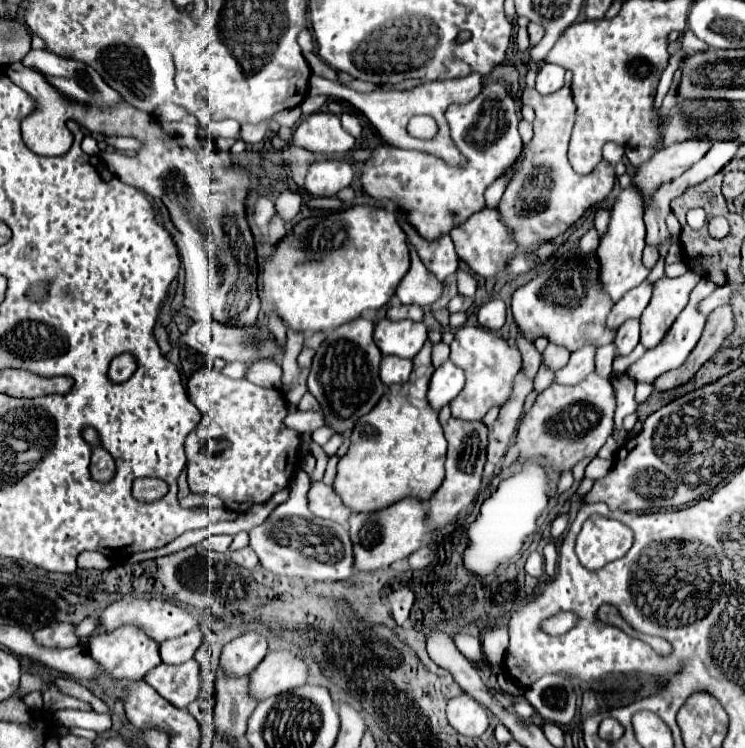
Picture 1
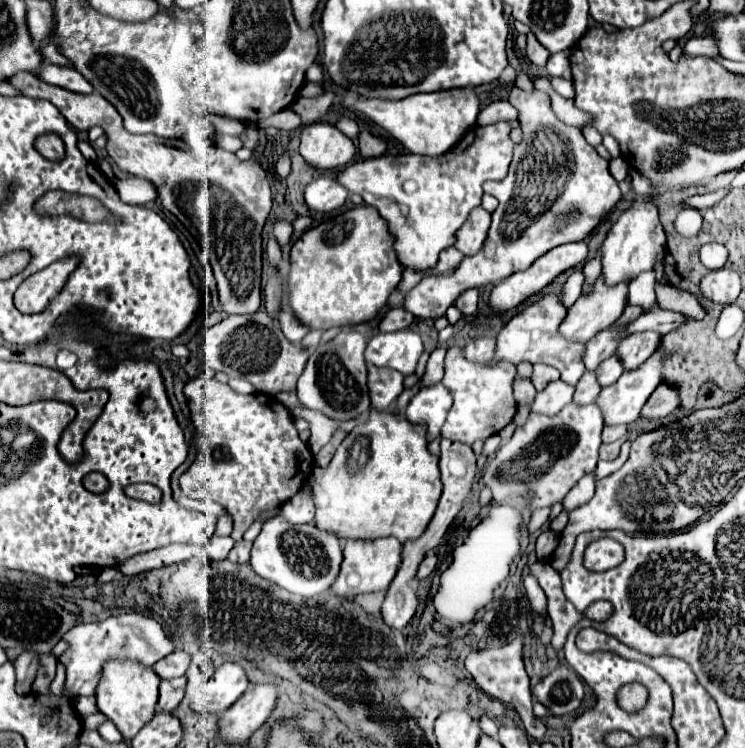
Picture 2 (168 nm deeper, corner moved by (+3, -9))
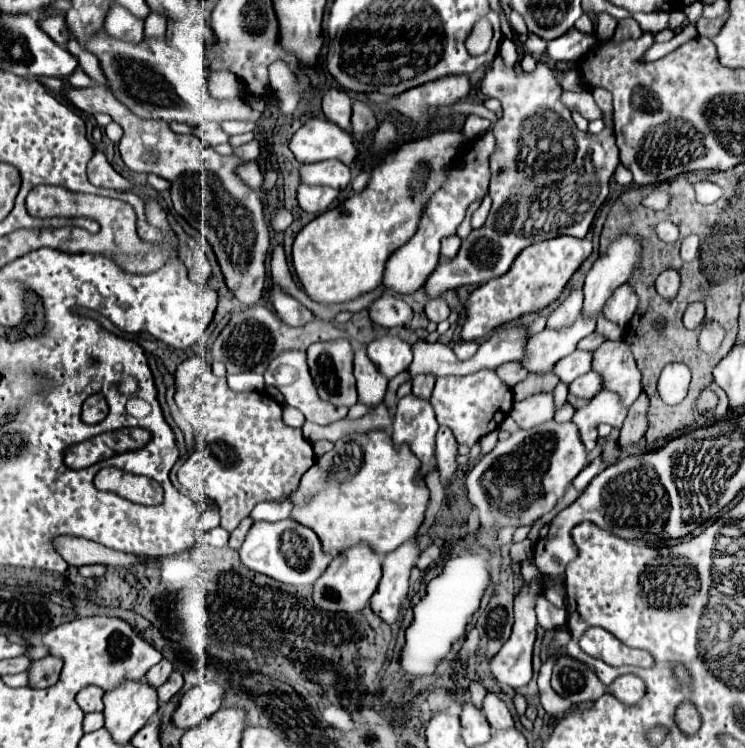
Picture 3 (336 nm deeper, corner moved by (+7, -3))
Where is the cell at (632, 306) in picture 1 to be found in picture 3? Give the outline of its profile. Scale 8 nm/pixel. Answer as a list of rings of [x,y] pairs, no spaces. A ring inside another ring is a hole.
[[[573,351],[565,359],[557,361],[557,365],[553,367],[553,373],[559,377],[561,383],[571,385],[573,379],[577,379],[577,377],[581,377],[581,375],[591,371],[591,357],[593,357],[593,353]]]

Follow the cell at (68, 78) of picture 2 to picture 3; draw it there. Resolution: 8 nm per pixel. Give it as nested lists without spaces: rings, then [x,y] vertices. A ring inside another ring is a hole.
[[[81,69],[75,71],[67,81],[69,81],[71,87],[91,87],[93,85],[93,81],[89,79],[89,75],[85,75],[85,71],[81,71]]]

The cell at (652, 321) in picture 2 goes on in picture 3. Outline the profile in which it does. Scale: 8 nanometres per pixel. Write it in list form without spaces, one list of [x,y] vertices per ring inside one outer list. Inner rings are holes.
[[[591,333],[591,335],[587,335],[585,339],[581,339],[581,341],[577,343],[577,349],[579,349],[579,351],[595,351],[595,349],[601,345],[601,341],[605,341],[601,335]]]

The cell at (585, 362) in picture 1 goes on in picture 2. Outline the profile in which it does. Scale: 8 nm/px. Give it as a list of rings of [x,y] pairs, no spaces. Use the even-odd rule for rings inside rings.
[[[557,379],[557,381],[549,383],[541,393],[537,393],[537,397],[533,401],[533,411],[545,413],[545,415],[559,413],[567,403],[573,401],[573,393],[575,393],[575,387]]]

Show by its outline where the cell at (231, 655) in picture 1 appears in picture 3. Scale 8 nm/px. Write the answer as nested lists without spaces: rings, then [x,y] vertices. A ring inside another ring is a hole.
[[[201,681],[181,697],[171,717],[173,725],[181,729],[195,727],[197,723],[209,719],[209,715],[213,715],[221,707],[221,701],[223,701],[223,687],[219,687],[213,681]]]

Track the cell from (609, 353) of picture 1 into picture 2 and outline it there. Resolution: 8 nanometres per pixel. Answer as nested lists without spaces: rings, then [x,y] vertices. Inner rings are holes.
[[[585,371],[583,377],[581,377],[579,383],[577,383],[577,391],[575,391],[575,395],[573,395],[573,401],[579,403],[579,405],[587,405],[587,403],[591,403],[599,393],[601,393],[601,385],[597,385],[595,371]]]

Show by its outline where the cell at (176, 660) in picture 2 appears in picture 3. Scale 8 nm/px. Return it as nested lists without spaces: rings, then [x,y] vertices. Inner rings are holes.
[[[161,659],[155,667],[151,667],[149,671],[147,671],[147,675],[145,675],[145,679],[147,679],[147,683],[151,685],[151,687],[159,687],[159,685],[163,685],[165,683],[165,679],[171,675],[171,671],[173,671],[173,665],[171,665],[171,661],[167,661],[167,659]]]

